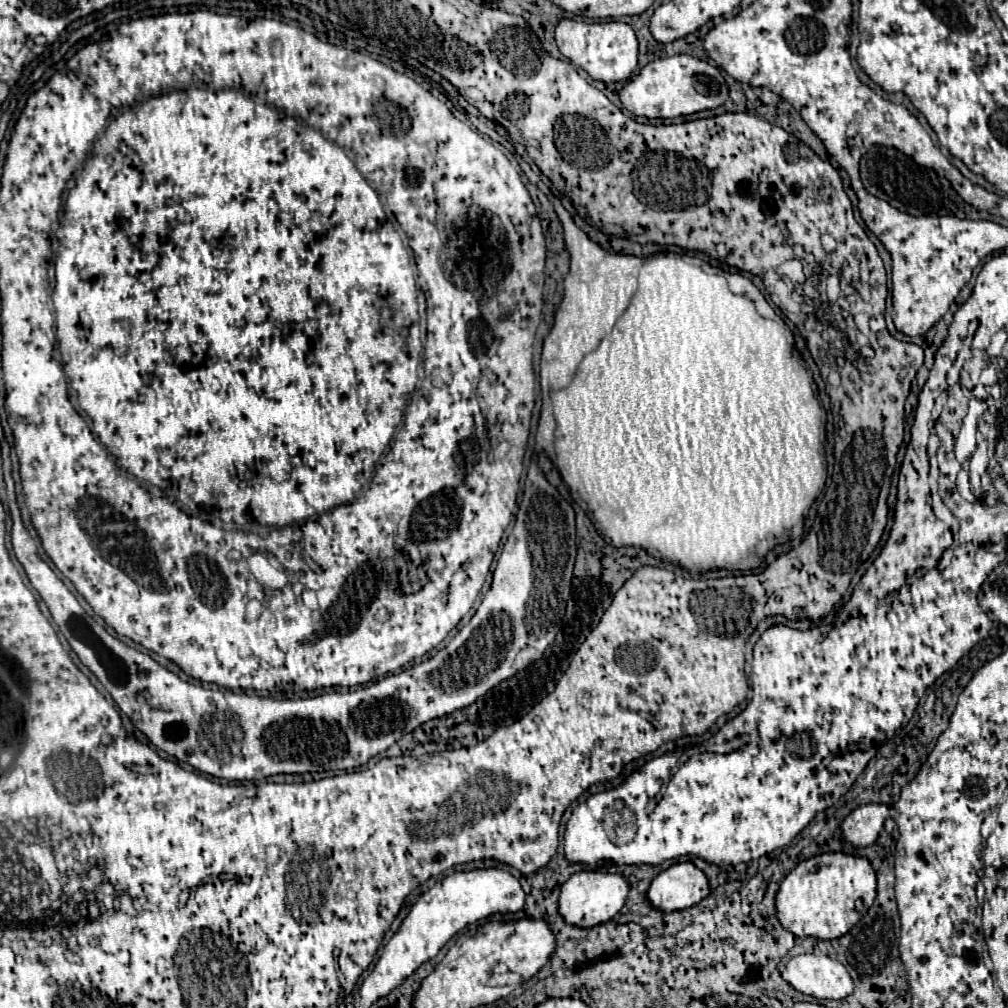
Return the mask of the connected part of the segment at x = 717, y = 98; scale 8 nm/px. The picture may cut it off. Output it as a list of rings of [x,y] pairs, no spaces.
[[[677,54],[645,65],[639,75],[621,89],[619,95],[623,107],[637,117],[669,119],[703,109],[715,109],[727,101],[729,89],[717,67],[686,54]]]

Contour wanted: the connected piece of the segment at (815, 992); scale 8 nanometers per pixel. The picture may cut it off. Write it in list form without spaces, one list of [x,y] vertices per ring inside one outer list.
[[[827,955],[793,957],[783,971],[783,979],[815,999],[845,999],[855,989],[847,969]]]

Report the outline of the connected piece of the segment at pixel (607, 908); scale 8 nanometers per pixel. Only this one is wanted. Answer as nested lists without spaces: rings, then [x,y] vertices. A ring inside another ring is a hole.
[[[579,871],[573,873],[561,887],[559,895],[559,913],[567,923],[577,927],[593,927],[609,921],[623,905],[629,895],[629,883],[619,873],[597,873],[597,871]]]

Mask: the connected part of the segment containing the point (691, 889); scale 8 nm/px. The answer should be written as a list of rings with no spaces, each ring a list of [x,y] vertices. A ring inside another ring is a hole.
[[[691,861],[661,871],[649,887],[649,901],[661,911],[679,911],[697,905],[711,893],[707,875]]]

